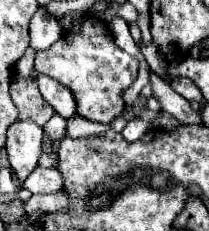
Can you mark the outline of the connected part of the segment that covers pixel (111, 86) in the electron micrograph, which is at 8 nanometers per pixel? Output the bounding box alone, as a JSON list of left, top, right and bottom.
[34,17,138,123]

